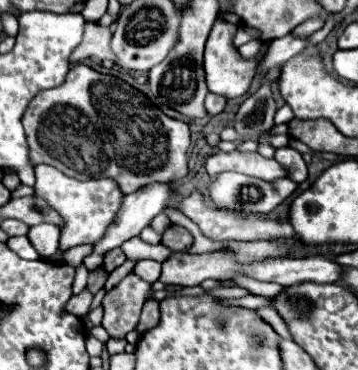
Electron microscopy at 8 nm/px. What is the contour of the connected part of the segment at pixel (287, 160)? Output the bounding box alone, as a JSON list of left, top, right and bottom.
[275,147,307,183]

